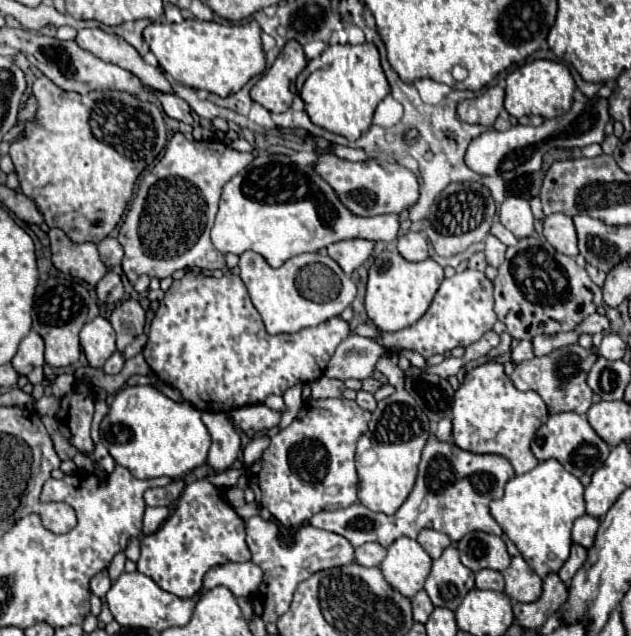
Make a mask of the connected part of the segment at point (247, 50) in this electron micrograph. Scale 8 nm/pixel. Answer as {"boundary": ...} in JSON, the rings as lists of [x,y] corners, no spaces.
{"boundary":[[[183,20],[181,24],[151,22],[145,28],[143,38],[169,76],[189,88],[201,88],[217,96],[239,92],[253,76],[259,76],[265,70],[261,28],[255,20],[229,26],[201,20]]]}

